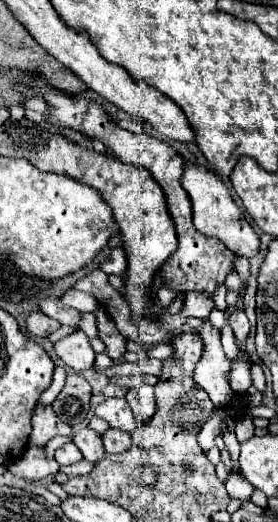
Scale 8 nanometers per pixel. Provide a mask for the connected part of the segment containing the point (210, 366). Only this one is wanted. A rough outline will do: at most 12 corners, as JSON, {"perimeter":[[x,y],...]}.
{"perimeter":[[189,317],[199,329],[203,357],[193,379],[217,409],[231,403],[225,381],[229,359],[219,331],[206,318]]}

